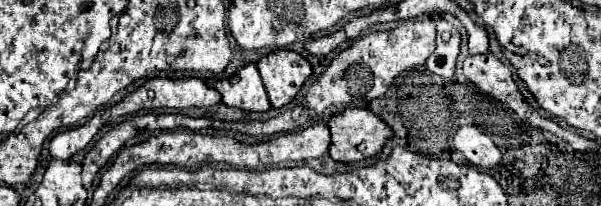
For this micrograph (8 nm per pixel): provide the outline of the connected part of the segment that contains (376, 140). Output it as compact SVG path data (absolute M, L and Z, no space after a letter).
M347 108L341 114L333 116L329 120L329 130L331 130L329 154L333 160L343 162L343 164L359 162L359 160L379 154L385 142L393 138L393 130L389 130L389 126L379 116L375 116L371 110L361 110L361 108Z

